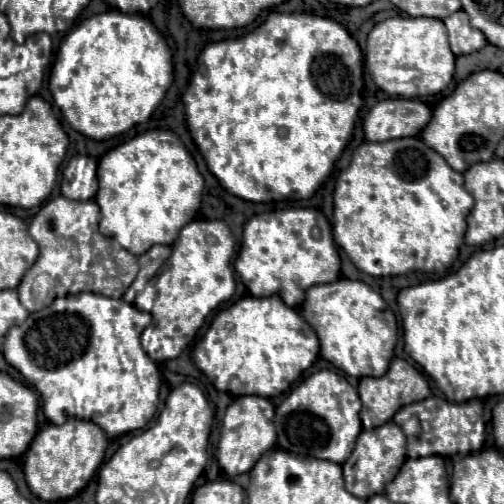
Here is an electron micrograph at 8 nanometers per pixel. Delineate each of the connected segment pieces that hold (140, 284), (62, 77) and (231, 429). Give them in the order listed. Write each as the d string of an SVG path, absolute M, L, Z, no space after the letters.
M153 245L147 253L143 253L139 257L139 267L141 267L139 275L133 281L127 297L133 299L135 293L139 293L147 285L147 281L161 269L161 265L169 259L169 255L171 255L171 247L167 247L167 245Z
M113 9L85 19L65 35L57 53L57 61L51 69L49 89L67 123L85 137L101 141L125 133L133 125L145 123L155 111L155 107L163 101L171 81L171 53L153 23L143 15L127 15Z
M247 395L247 397L237 397L223 419L223 431L221 431L221 441L217 447L217 461L221 465L221 469L229 475L241 475L251 471L251 467L257 463L257 459L269 451L275 441L275 423L273 423L273 403L265 397L257 397L257 395Z

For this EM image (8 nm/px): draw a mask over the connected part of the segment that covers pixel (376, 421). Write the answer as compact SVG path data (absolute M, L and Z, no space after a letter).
M393 359L389 371L383 377L363 377L359 381L359 397L363 401L363 409L361 409L363 429L369 431L373 427L389 423L403 405L427 399L429 395L431 395L431 391L429 391L429 385L427 385L427 379L423 377L423 373L419 369L415 369L411 363L407 363L405 359Z

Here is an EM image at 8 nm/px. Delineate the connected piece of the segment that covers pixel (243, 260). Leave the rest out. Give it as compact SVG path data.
M281 209L251 217L243 229L241 253L235 261L245 287L255 297L281 295L289 307L297 307L305 299L305 291L317 283L333 283L339 279L339 253L333 243L331 225L319 209Z

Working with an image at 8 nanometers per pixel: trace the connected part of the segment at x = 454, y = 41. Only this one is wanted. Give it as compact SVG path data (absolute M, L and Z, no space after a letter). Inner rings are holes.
M457 11L457 13L449 15L443 23L449 31L451 51L455 55L469 55L469 53L475 53L475 51L479 51L481 47L487 45L485 35L479 29L471 27L465 11Z

